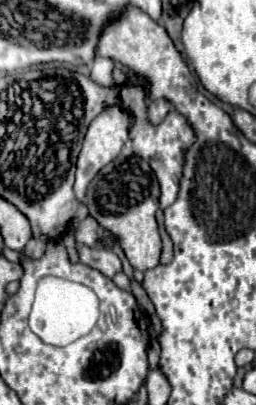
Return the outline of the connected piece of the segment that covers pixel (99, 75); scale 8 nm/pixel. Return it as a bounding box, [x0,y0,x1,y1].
[90,56,116,86]

